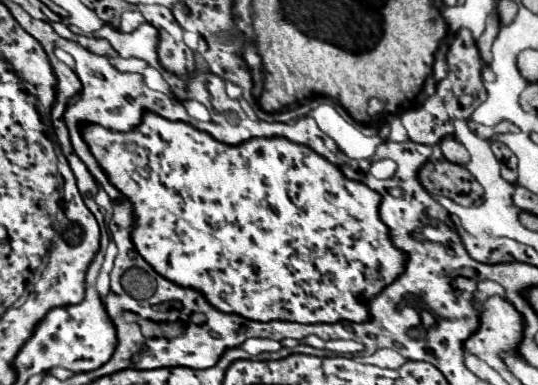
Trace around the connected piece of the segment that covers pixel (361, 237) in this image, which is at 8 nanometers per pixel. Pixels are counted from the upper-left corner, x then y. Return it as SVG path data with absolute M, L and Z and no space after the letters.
M147 112L141 126L137 126L131 132L111 132L103 126L89 124L83 130L83 138L89 144L93 156L109 176L111 184L119 188L135 208L135 230L133 230L133 244L137 252L167 280L179 284L179 286L189 286L205 294L205 298L211 302L221 312L235 312L243 318L249 320L259 320L259 322L271 322L271 320L289 320L289 322L299 322L299 324L319 324L319 322L365 322L369 320L367 312L367 302L371 296L377 296L387 284L403 272L403 252L399 252L389 238L387 226L379 220L379 202L381 196L367 188L365 184L347 180L335 164L329 160L323 160L317 152L311 152L311 148L295 144L287 138L251 138L239 146L227 146L211 138L207 132L201 132L189 124L183 122L171 122L165 120L153 112Z

